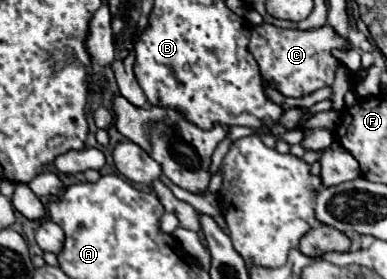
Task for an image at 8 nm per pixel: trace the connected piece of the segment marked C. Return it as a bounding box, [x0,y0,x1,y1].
[249,23,351,97]

